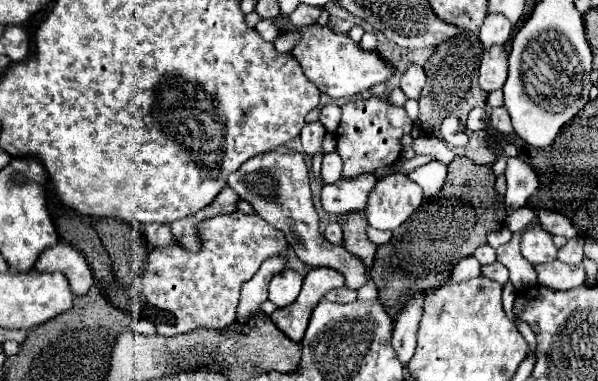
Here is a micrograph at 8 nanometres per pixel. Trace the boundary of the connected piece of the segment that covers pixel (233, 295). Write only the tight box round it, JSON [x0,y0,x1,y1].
[135,214,282,336]

